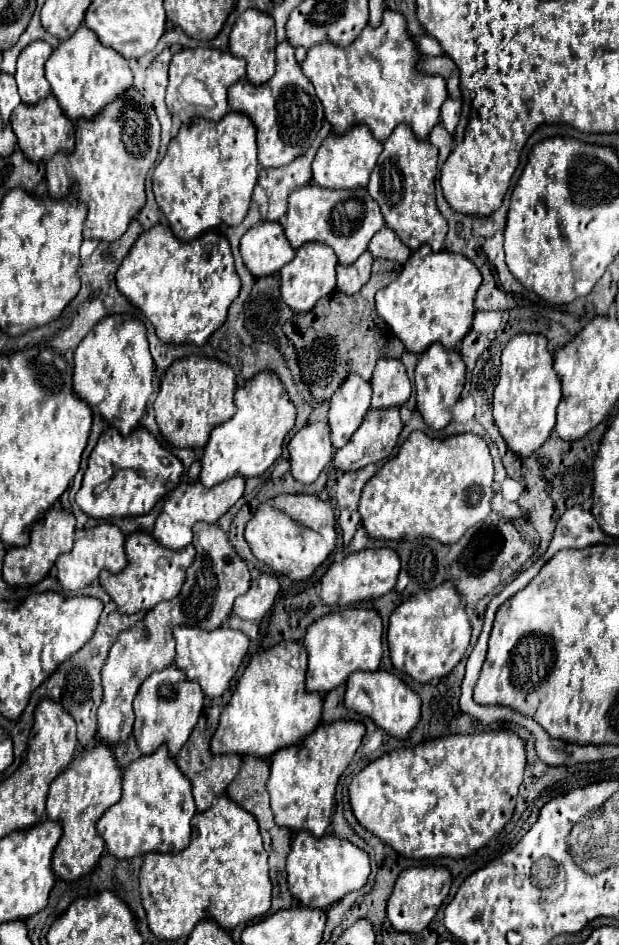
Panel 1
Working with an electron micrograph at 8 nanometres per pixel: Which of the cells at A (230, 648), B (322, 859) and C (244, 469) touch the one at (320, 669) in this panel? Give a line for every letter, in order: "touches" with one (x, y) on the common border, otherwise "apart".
A: apart
B: apart
C: apart

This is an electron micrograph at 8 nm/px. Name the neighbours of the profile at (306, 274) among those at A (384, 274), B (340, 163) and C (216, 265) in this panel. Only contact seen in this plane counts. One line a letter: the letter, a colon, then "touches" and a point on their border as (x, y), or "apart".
A: touches (315, 303)
B: apart
C: apart

